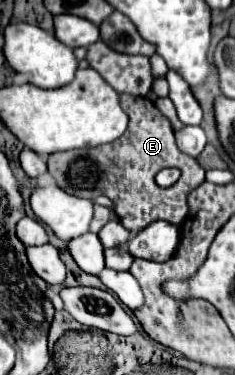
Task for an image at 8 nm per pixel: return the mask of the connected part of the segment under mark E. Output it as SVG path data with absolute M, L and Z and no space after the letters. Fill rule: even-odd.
M119 95L119 101L129 117L125 135L121 135L121 139L115 139L113 145L53 153L47 159L49 173L69 195L95 199L97 193L109 197L115 205L115 213L121 225L125 225L125 229L129 229L133 235L159 219L181 225L187 217L187 195L205 181L205 171L197 163L197 159L177 149L169 119L155 107L149 97ZM163 167L181 169L179 181L169 189L163 189L155 183L155 175Z

